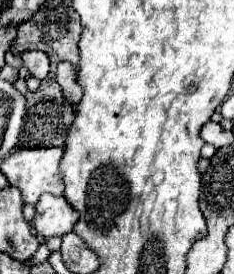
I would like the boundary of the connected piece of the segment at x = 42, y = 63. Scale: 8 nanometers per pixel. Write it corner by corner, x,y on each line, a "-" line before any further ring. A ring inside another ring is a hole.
25,51
23,55
25,65
29,67
29,73
37,79
45,79
49,73
49,57
41,51

